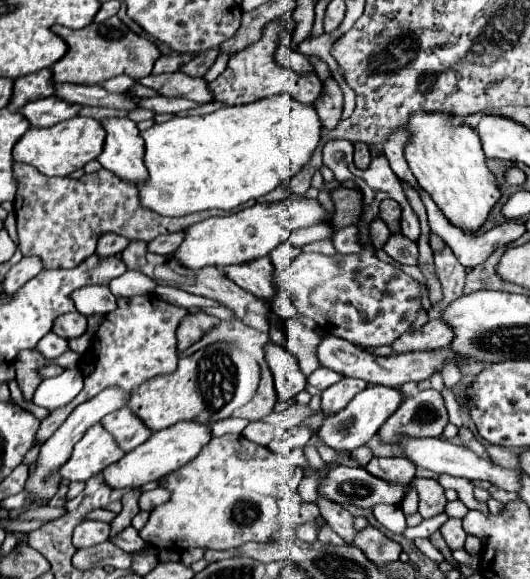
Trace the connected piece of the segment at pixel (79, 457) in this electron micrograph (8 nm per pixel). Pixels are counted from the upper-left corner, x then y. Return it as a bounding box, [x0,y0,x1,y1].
[57,425,125,481]

